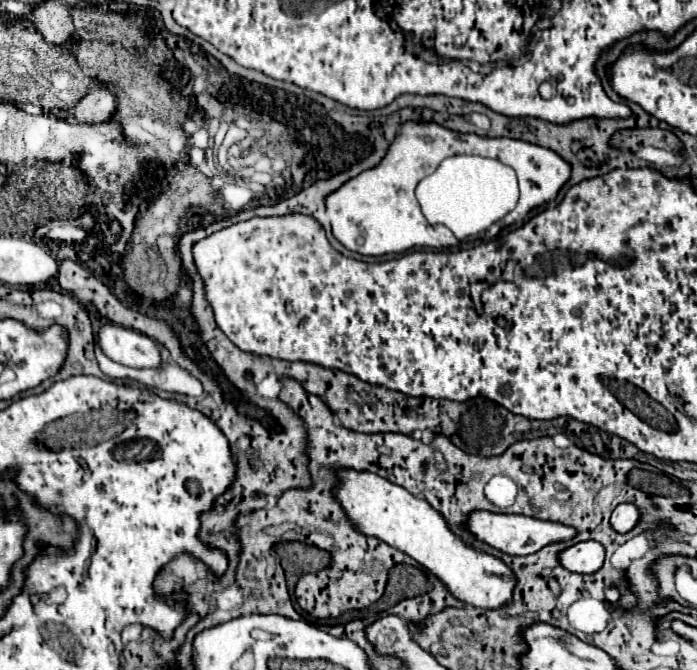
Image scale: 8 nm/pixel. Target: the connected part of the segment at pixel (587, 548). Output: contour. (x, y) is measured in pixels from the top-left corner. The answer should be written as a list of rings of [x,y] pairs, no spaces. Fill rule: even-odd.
[[[584,541],[584,543],[576,543],[570,549],[562,551],[560,563],[564,563],[564,567],[572,573],[592,575],[600,571],[600,567],[604,565],[604,557],[606,557],[606,551],[600,543]]]

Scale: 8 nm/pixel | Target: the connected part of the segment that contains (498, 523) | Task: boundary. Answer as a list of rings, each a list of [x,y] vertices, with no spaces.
[[[476,511],[468,519],[468,529],[484,543],[510,553],[510,555],[532,555],[540,549],[544,549],[550,543],[560,543],[560,541],[570,541],[578,535],[574,527],[562,525],[562,523],[552,523],[552,521],[542,521],[526,515],[506,515],[506,513],[490,513],[490,511]]]

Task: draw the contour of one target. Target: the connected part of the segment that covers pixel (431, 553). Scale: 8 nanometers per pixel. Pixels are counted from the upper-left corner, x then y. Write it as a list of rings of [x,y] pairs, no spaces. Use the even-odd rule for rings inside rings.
[[[342,469],[338,471],[338,479],[340,487],[336,497],[360,533],[378,537],[416,559],[422,567],[444,581],[448,591],[466,605],[498,609],[512,601],[516,587],[514,571],[502,559],[466,545],[450,531],[446,519],[426,499],[414,497],[404,487],[388,483],[388,479],[380,479],[380,475],[368,471]]]

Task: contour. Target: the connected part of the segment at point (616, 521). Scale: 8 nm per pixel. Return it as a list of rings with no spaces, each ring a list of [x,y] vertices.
[[[622,503],[620,507],[616,507],[616,511],[612,513],[612,527],[618,533],[628,533],[636,527],[636,523],[640,521],[640,511],[636,505],[632,503]]]

